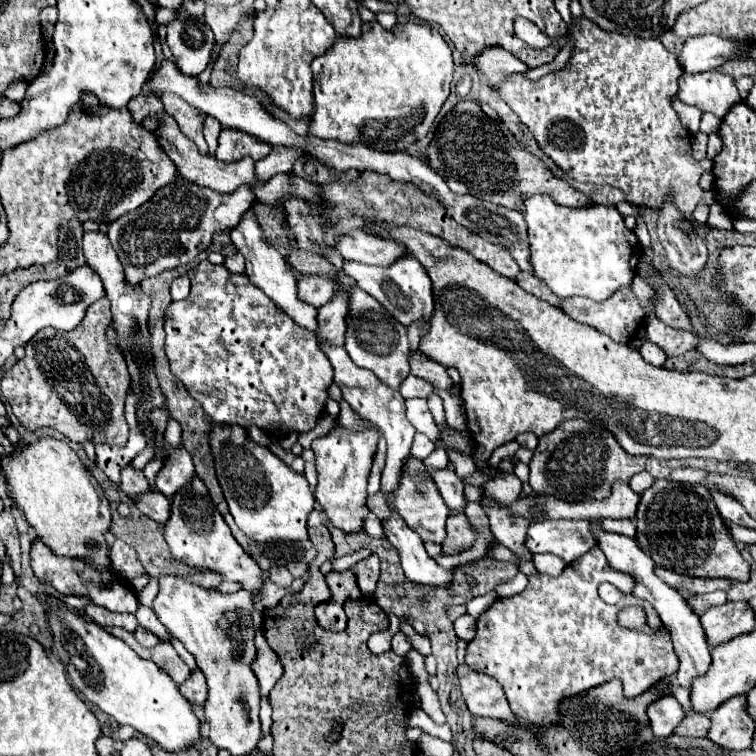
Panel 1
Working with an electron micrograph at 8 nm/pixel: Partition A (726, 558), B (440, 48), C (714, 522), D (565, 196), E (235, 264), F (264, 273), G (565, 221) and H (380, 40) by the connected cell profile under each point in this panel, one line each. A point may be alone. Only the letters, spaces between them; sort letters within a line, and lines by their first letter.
A C
B H
D
E
F
G

